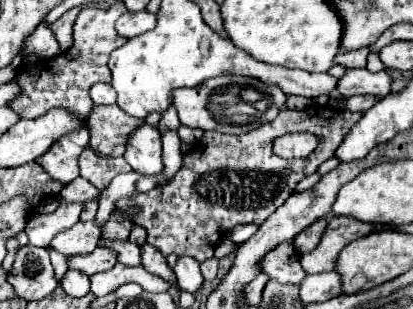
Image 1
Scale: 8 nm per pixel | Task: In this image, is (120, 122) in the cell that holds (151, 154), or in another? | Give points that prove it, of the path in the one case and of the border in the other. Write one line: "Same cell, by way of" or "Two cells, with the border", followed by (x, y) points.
Two cells, with the border (123, 156), (127, 150), (127, 143), (131, 135), (146, 122)

